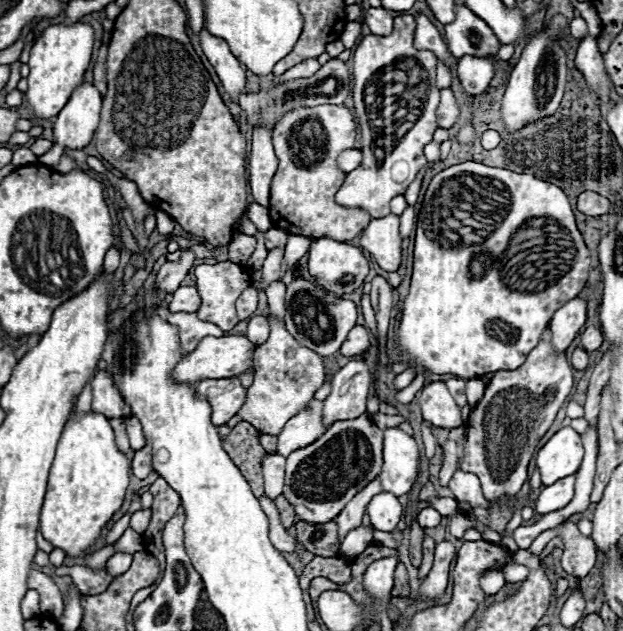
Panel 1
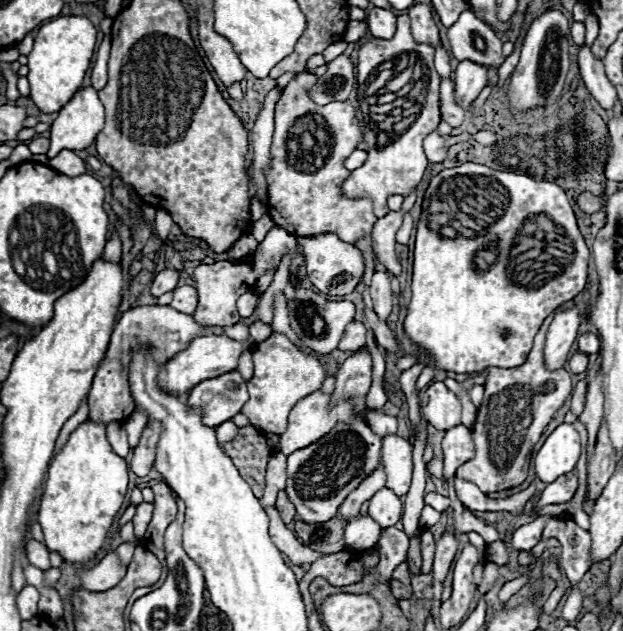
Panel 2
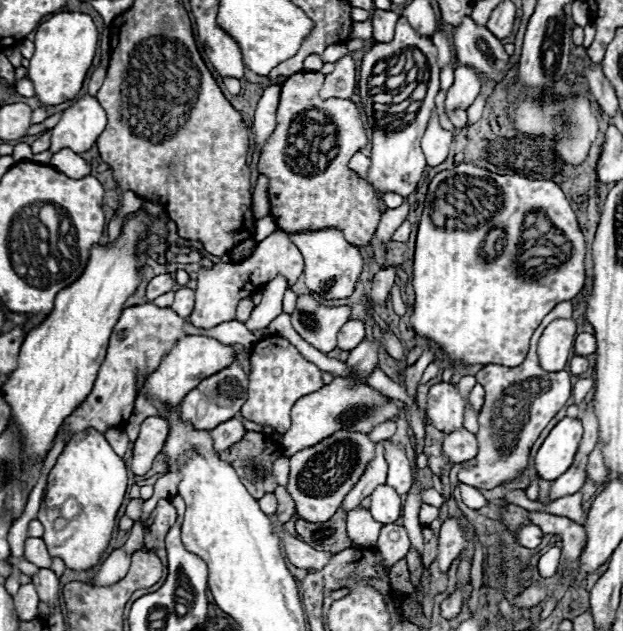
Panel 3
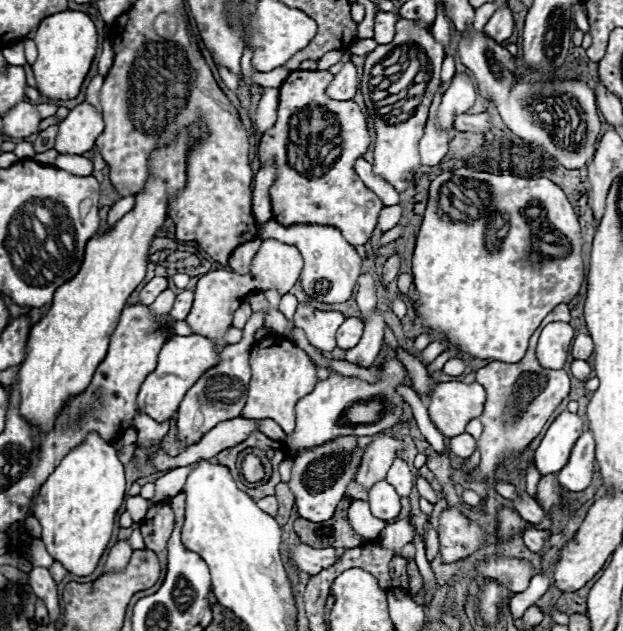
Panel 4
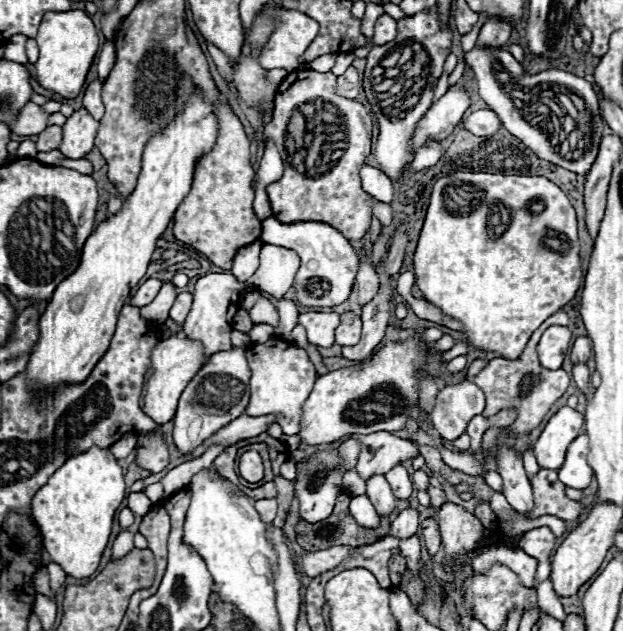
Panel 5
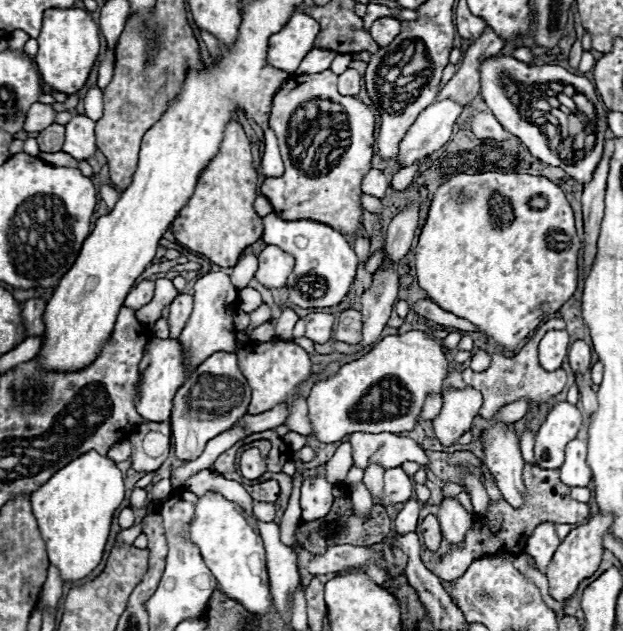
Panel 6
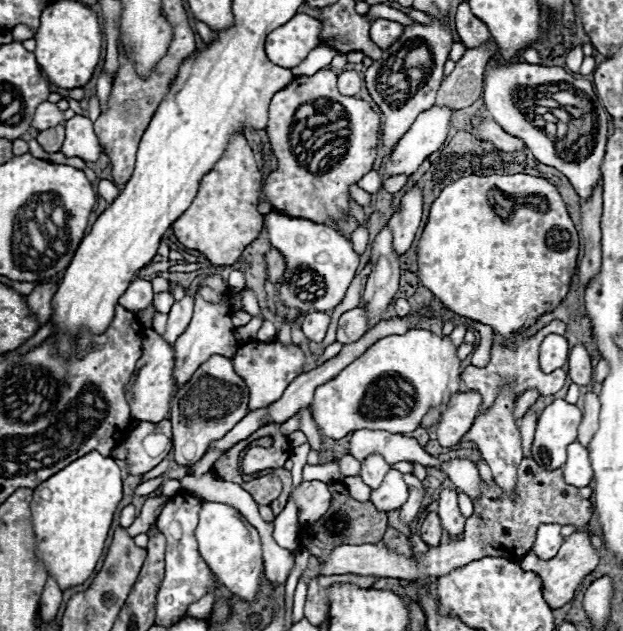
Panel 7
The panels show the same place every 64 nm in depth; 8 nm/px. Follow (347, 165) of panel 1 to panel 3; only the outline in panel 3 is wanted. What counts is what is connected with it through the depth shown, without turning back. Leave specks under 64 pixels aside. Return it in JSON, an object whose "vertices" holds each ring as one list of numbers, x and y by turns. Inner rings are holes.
{"vertices":[[356,152,356,154,350,158,350,162,348,162,348,166,350,166,354,172,360,172,362,176,364,176,364,170,366,170,368,164,370,164,370,158,364,156,362,152]]}

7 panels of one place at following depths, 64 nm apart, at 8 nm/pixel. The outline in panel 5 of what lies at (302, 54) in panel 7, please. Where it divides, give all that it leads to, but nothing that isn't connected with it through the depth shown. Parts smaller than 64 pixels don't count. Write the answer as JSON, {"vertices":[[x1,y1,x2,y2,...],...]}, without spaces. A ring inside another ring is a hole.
{"vertices":[[264,4,264,12,274,22,274,30,268,42,258,54,258,62,264,70,286,68,288,72,300,66,298,56,312,44,318,34,318,22,298,10,270,8]]}

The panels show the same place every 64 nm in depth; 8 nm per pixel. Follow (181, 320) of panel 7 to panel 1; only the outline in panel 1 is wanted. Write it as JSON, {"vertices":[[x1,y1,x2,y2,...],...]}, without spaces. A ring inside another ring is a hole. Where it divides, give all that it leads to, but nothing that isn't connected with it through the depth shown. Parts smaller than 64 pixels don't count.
{"vertices":[[180,286,174,292,174,300,168,304,170,312,198,312,200,294,194,286]]}

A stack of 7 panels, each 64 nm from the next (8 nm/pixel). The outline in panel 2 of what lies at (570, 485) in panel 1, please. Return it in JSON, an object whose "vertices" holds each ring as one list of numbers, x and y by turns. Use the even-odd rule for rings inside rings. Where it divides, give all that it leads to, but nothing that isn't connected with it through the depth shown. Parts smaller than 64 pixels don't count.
{"vertices":[[576,472,560,476,558,480,554,480,552,484,548,484,542,490,540,500,538,500,538,508,552,506,552,504,564,504,564,502,572,500,574,494,576,494,576,488,578,488,578,476,576,476]]}

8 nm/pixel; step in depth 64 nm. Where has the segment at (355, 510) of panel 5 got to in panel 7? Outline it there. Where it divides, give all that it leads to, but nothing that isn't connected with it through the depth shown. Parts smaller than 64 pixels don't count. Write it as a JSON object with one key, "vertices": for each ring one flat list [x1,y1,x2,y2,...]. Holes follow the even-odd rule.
{"vertices":[[356,476,356,478,344,478,344,484,348,486,350,494,358,502,370,502,370,488]]}

